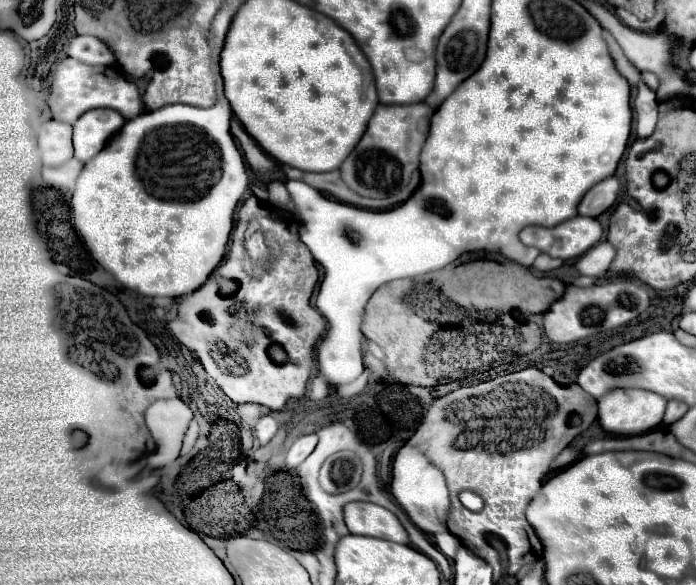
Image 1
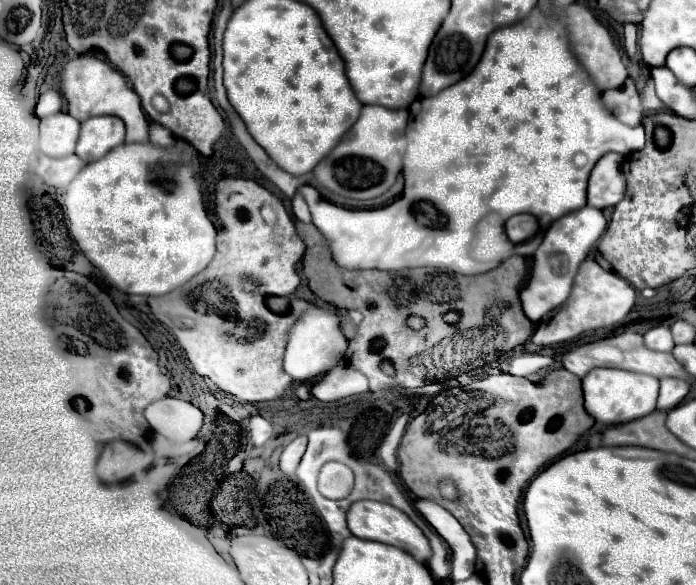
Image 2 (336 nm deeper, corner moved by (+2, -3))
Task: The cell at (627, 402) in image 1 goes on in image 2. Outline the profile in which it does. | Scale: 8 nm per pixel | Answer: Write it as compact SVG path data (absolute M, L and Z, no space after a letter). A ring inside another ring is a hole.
M594 368L582 378L582 386L584 386L586 412L604 424L622 424L656 410L658 380L648 374L618 368Z

